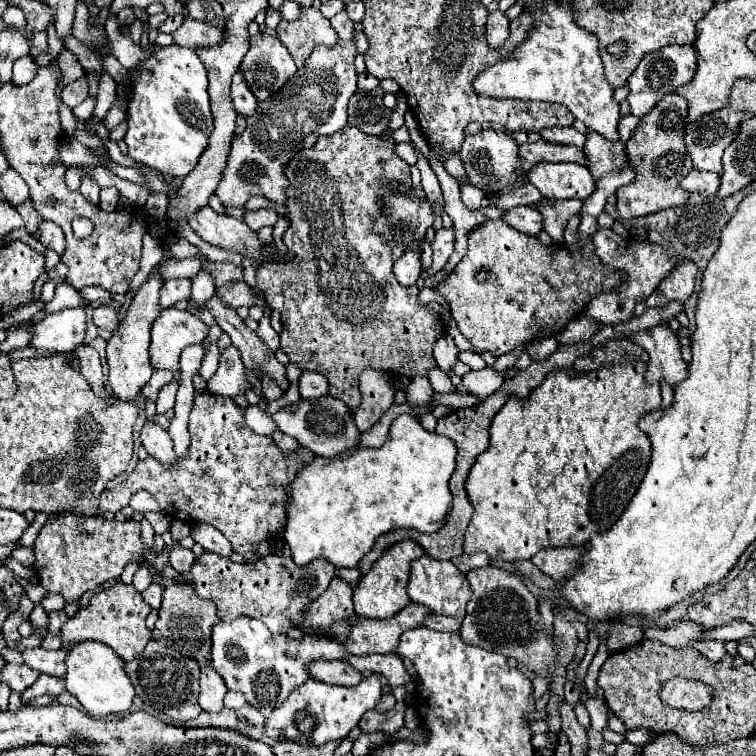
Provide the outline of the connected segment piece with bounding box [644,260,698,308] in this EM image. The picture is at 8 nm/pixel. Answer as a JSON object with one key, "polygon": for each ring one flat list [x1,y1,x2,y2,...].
{"polygon":[[686,260,682,262,678,268,674,268,670,272,670,276,660,282,660,286,646,298,646,306,656,306,656,308,664,308,670,302,680,302,684,304,692,292,694,292,694,282,696,282,696,272,698,266,694,266,694,262]]}

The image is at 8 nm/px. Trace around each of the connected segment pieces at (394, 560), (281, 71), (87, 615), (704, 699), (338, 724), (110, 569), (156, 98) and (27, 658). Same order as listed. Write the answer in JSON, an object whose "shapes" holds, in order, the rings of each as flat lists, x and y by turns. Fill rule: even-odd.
{"shapes":[[[402,540,402,542,392,544,382,554,382,558,376,560,372,570,360,578,360,582,354,590,356,614,366,616,366,618,392,618,394,614,398,614,410,602,410,598,406,594,410,564,412,564,412,560,420,558,422,554,424,554,424,550,414,540]],[[264,34,250,38,250,50,240,68,258,100,266,100,270,94,278,92,298,70,286,46,276,36]],[[116,582,114,586,94,594,90,598,90,604,86,608,80,608,80,612,62,626,60,630,62,646,66,648,84,640,96,640,106,646,112,646,112,650,120,658,134,660,152,640,152,632,146,628,146,616,150,612,152,608,144,602,142,594,132,584]],[[670,678,660,688,660,698,666,706,680,710,702,710,712,702,712,688,698,680]],[[378,676,364,678,356,688,344,686,330,686,318,680,308,680,306,684,298,686,282,706,272,710,270,718,266,720,266,730,272,732,272,738,286,738,286,740,306,740,314,746,344,740,348,732,360,722,366,710,372,710,382,696,382,686]],[[56,516,48,518,32,546,36,562,34,572,48,592,62,594,66,602,78,600,100,582,120,578,130,560,142,560,140,524,136,520,106,520,102,516]],[[176,44,158,48,142,62,140,78,128,102,128,134,124,136,128,156,162,174,186,178,206,150,212,130,204,64,190,48,180,48]],[[26,648,22,652,22,658,28,666,32,666,34,670,42,672,42,674,50,674,54,678,62,678,62,674,66,674,66,660,68,652,64,648,60,650,44,650,44,648]]]}

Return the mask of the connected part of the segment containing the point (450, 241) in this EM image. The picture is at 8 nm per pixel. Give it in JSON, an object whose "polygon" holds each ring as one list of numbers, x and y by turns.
{"polygon":[[440,228,440,230,436,230,434,242,430,246,432,246,432,266,426,272,426,276,436,274,448,262,450,254,454,252,454,230,452,228]]}

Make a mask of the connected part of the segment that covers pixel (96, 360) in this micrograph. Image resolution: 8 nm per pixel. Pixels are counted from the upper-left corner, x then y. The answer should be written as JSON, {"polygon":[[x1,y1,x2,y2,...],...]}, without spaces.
{"polygon":[[80,346,78,350,74,350,78,364,80,364,80,372,82,376,90,382,94,394,100,394,102,400,110,400,106,386,104,386,104,374,102,374,102,364,100,364,100,356,96,350,92,350,90,346]]}

